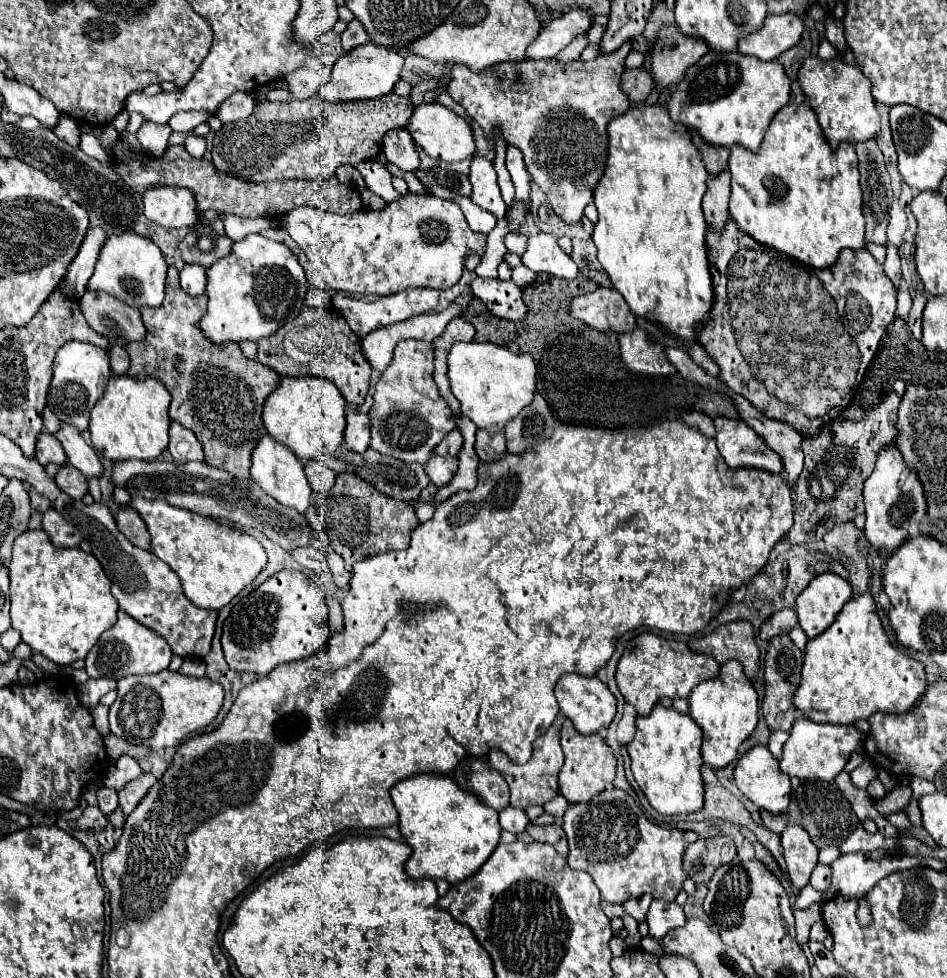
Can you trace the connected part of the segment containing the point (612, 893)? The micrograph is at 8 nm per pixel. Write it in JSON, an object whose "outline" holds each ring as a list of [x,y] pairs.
{"outline":[[[605,789],[603,793],[595,795],[587,803],[569,805],[563,817],[563,831],[567,833],[567,839],[569,839],[571,853],[567,857],[567,863],[571,865],[571,869],[587,871],[593,877],[595,885],[599,887],[601,899],[607,903],[619,903],[619,905],[623,905],[627,899],[633,899],[645,893],[653,895],[653,899],[675,901],[675,897],[679,895],[687,879],[681,869],[683,851],[689,843],[697,841],[697,833],[693,831],[679,831],[679,829],[669,831],[647,821],[647,817],[635,805],[631,795],[627,795],[621,789]]]}

